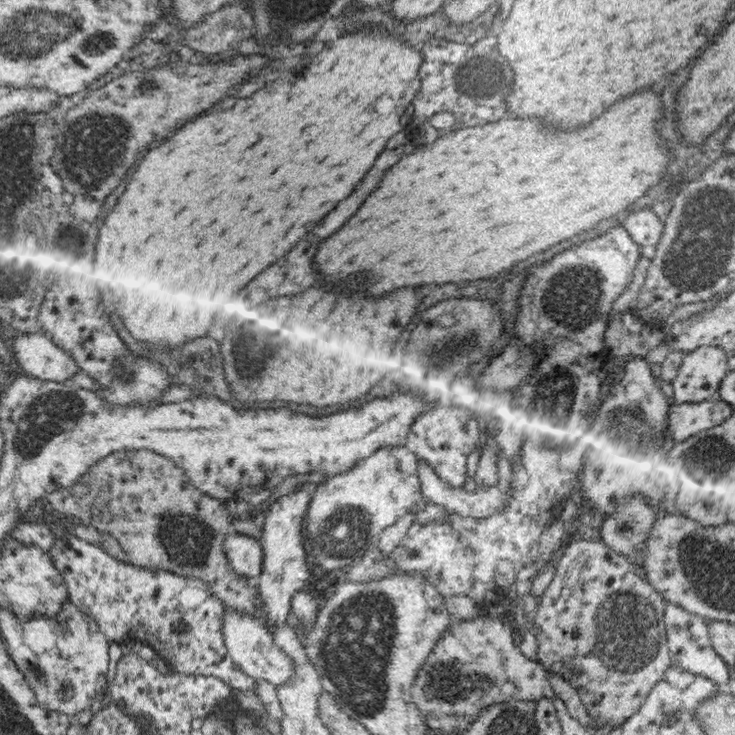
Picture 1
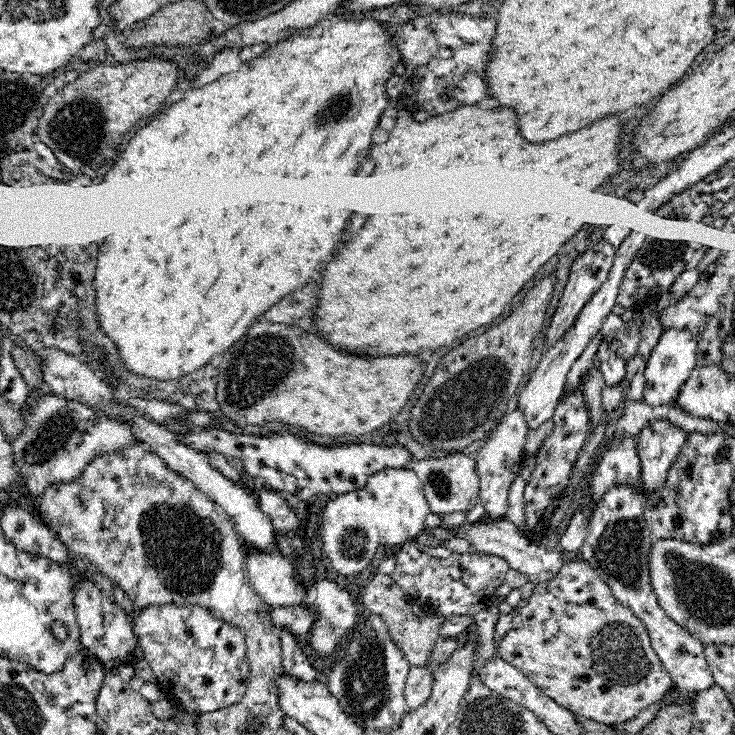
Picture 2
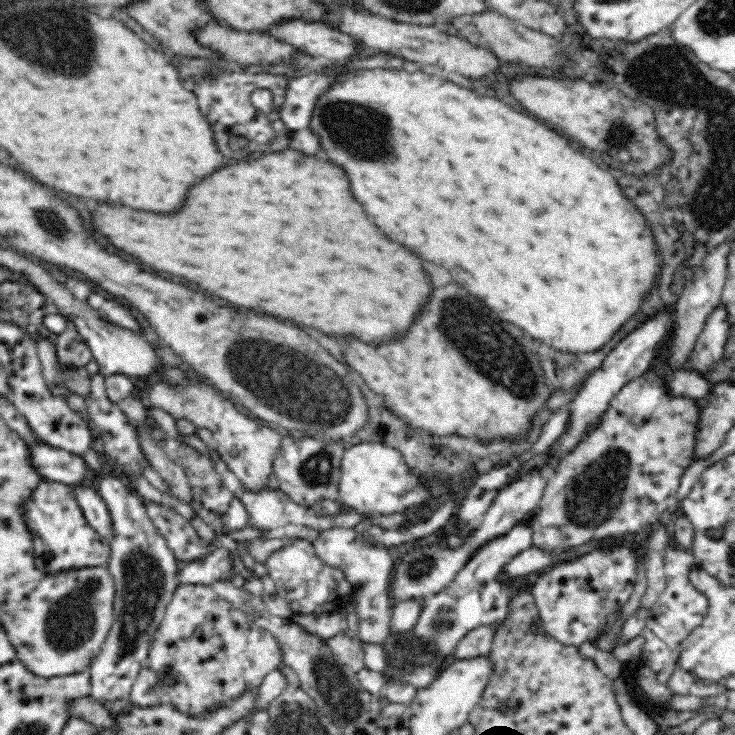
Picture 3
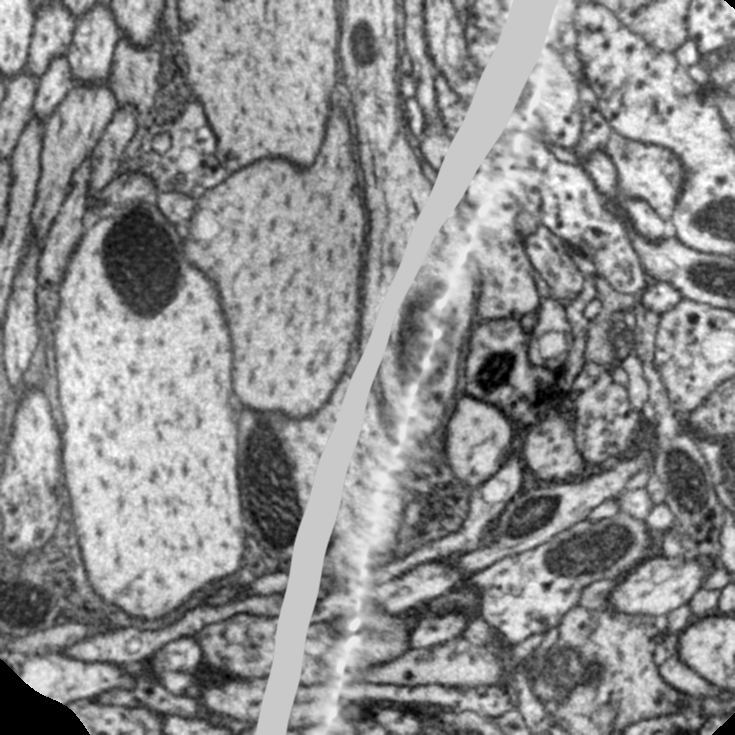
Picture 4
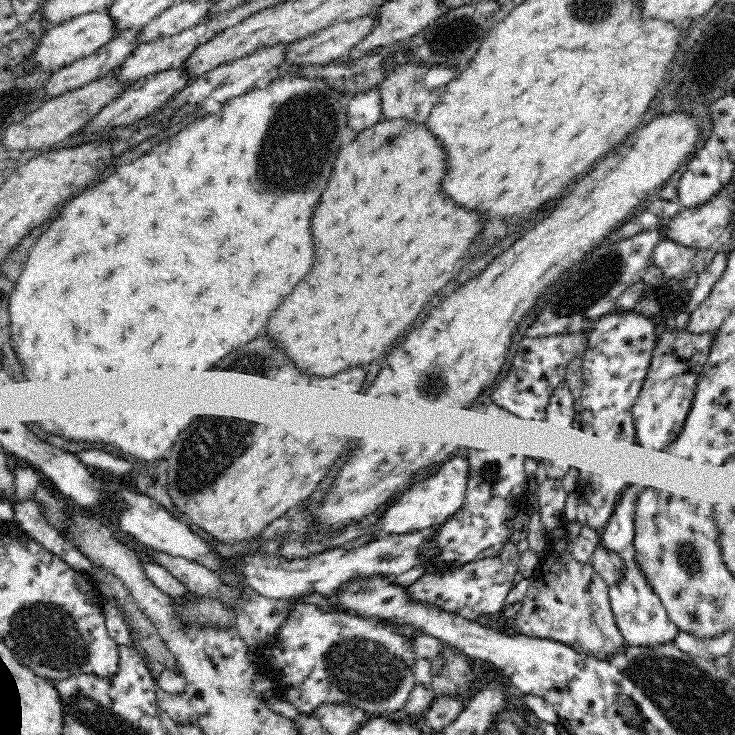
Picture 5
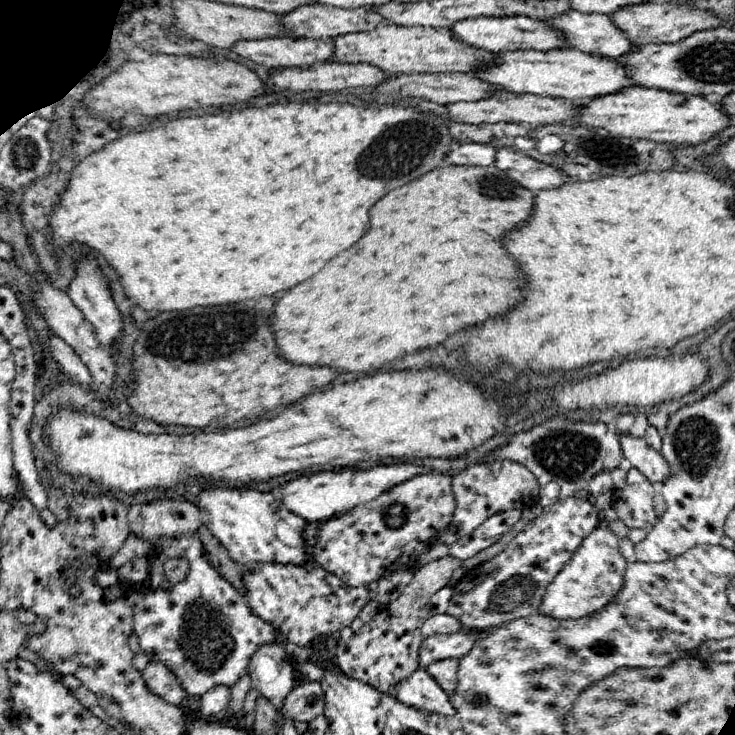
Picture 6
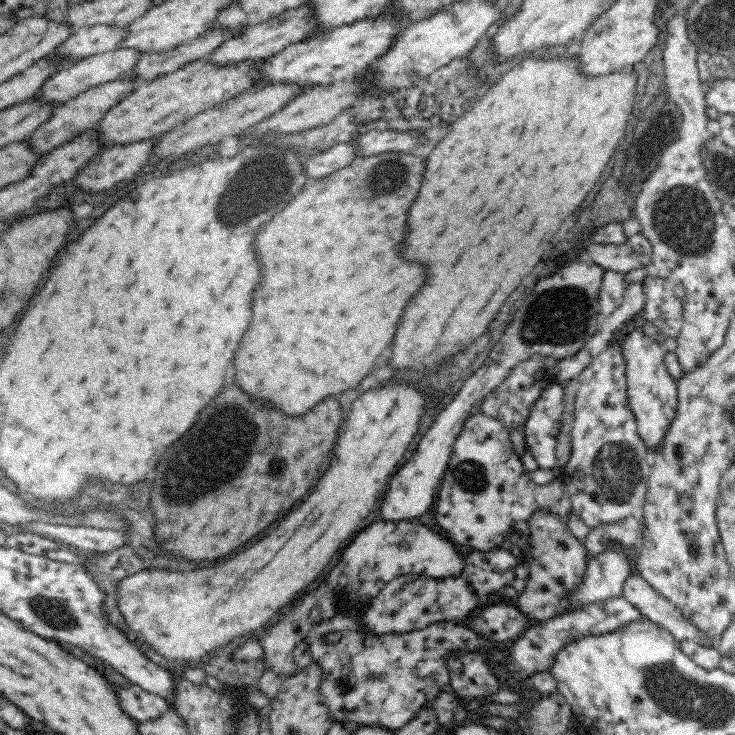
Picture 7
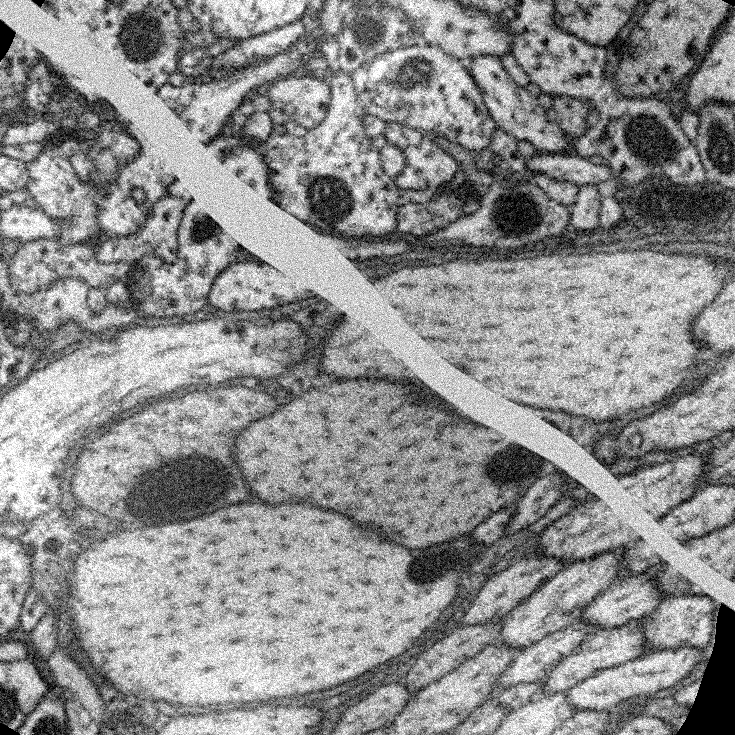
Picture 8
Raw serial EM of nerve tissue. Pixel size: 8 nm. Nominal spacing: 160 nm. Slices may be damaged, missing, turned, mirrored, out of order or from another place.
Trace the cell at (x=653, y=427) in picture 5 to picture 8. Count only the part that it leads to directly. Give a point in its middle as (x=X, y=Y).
(x=502, y=82)

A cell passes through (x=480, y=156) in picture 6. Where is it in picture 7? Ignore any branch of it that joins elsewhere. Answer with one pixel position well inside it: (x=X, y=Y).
(x=322, y=164)

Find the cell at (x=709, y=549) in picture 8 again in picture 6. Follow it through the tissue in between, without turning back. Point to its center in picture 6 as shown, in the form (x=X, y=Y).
(x=670, y=24)

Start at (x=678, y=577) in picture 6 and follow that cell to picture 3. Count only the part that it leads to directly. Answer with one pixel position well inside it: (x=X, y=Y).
(x=56, y=625)

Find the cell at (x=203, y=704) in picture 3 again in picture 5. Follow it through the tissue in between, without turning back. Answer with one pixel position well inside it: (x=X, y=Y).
(x=563, y=600)

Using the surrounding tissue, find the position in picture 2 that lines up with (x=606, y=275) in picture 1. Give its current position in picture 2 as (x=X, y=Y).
(x=587, y=282)

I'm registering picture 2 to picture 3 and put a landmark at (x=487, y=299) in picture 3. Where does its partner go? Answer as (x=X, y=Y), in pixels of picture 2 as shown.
(x=237, y=339)

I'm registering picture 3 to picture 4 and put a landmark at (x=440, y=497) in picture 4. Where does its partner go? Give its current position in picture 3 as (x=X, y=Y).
(x=430, y=479)

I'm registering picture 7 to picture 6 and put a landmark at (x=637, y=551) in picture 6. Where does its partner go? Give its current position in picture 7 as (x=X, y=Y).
(x=681, y=353)

